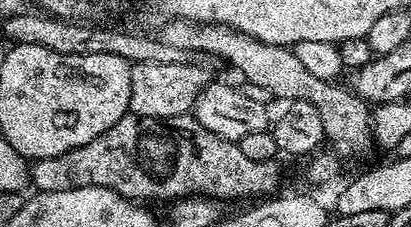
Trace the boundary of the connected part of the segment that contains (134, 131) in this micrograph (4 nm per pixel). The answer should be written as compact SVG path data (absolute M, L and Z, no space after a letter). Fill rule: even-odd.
M129 114L121 118L118 122L114 122L114 126L110 126L110 130L98 134L98 138L92 139L91 142L86 142L86 146L78 146L74 150L66 150L66 154L58 154L54 158L42 158L41 160L35 161L30 168L30 184L36 192L78 190L79 188L89 188L90 186L112 188L118 194L127 196L129 200L135 200L137 202L152 202L148 200L165 200L165 202L171 202L173 200L185 200L188 196L206 196L209 200L218 200L221 202L227 202L227 200L248 200L244 202L252 202L257 198L271 197L273 193L277 191L275 188L280 184L280 168L278 165L279 163L277 163L276 160L254 162L251 158L246 158L246 154L242 154L242 150L237 141L227 140L218 134L214 134L210 130L206 130L206 126L202 126L191 115L175 116L174 118L146 118L145 116Z

